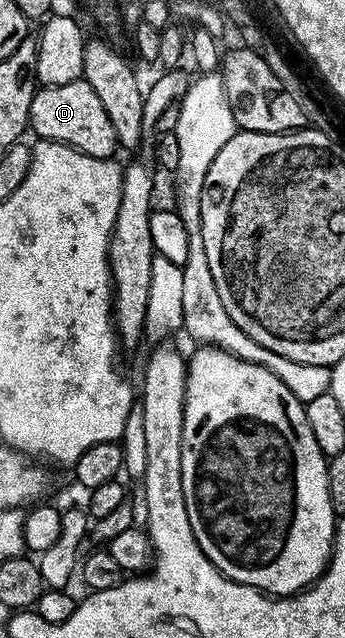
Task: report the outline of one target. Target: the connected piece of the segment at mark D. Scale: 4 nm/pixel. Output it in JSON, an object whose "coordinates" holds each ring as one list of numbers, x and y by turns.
{"coordinates":[[81,78,74,82,66,82,62,86,40,86,34,94,34,102,30,102,31,131,41,140,53,140,59,144,69,144,79,152,90,154,94,158,107,160,118,152,114,126,110,126,110,118,106,118,106,110,102,102,98,102,98,94,90,90,90,86]]}

